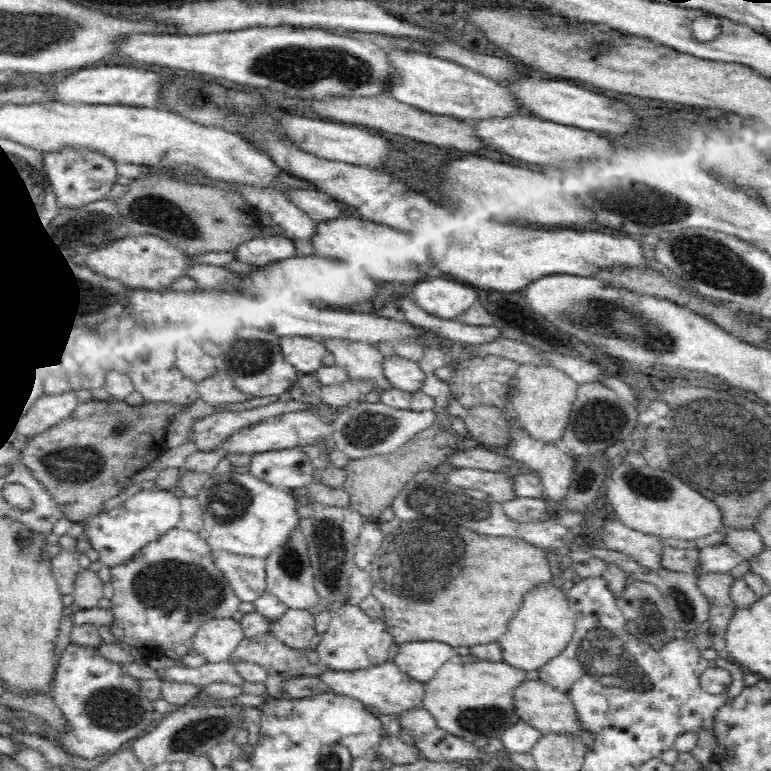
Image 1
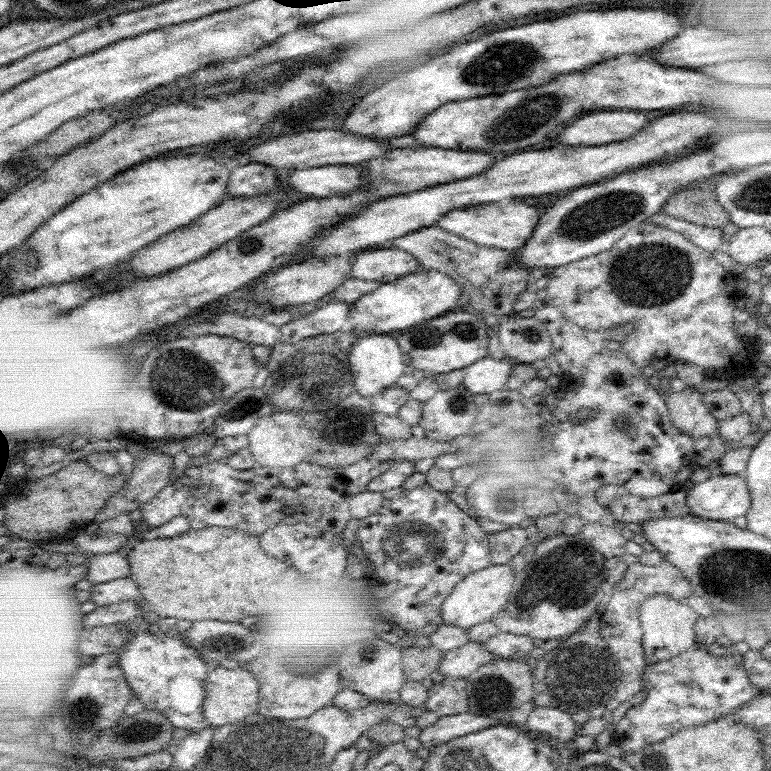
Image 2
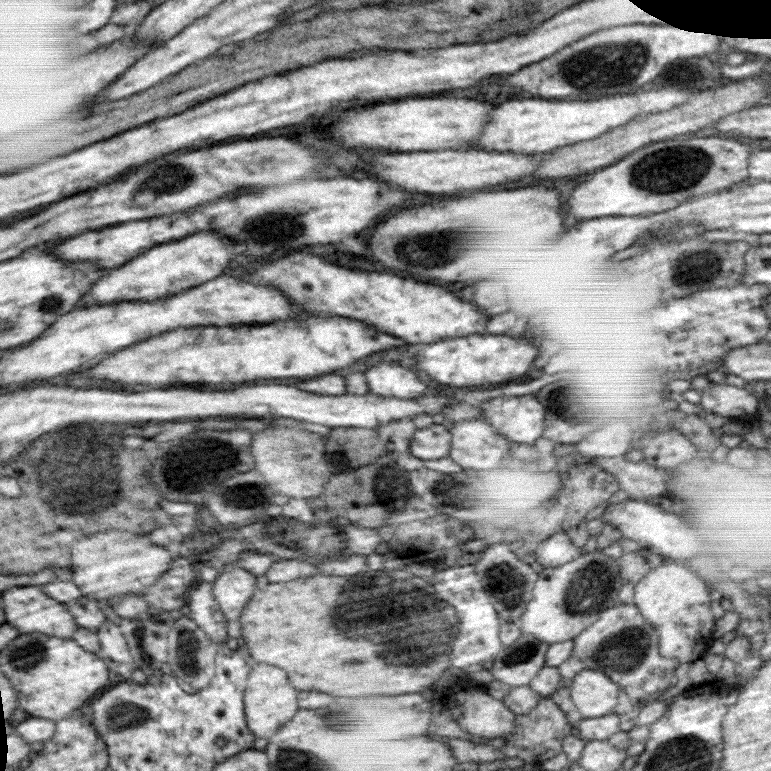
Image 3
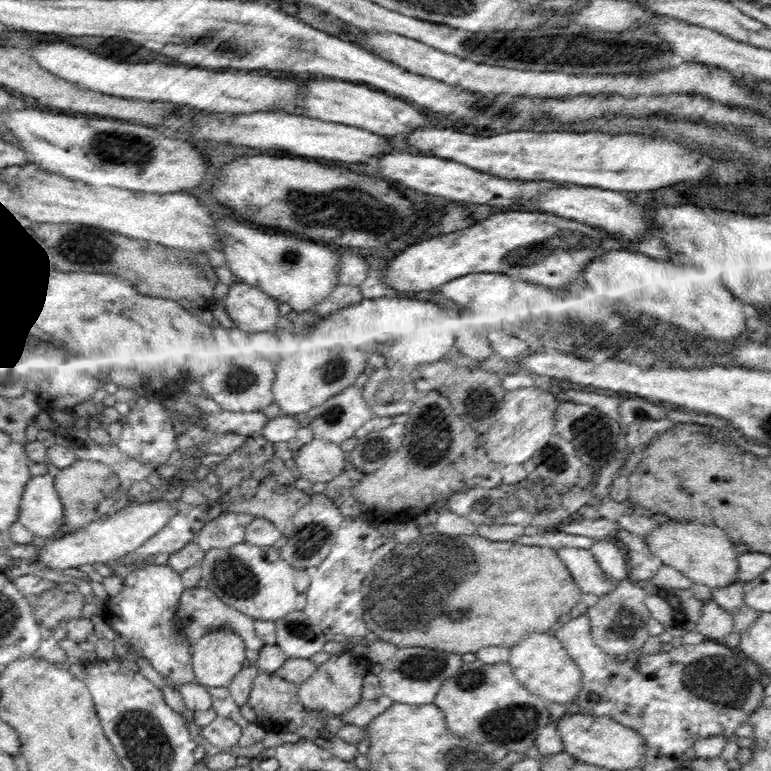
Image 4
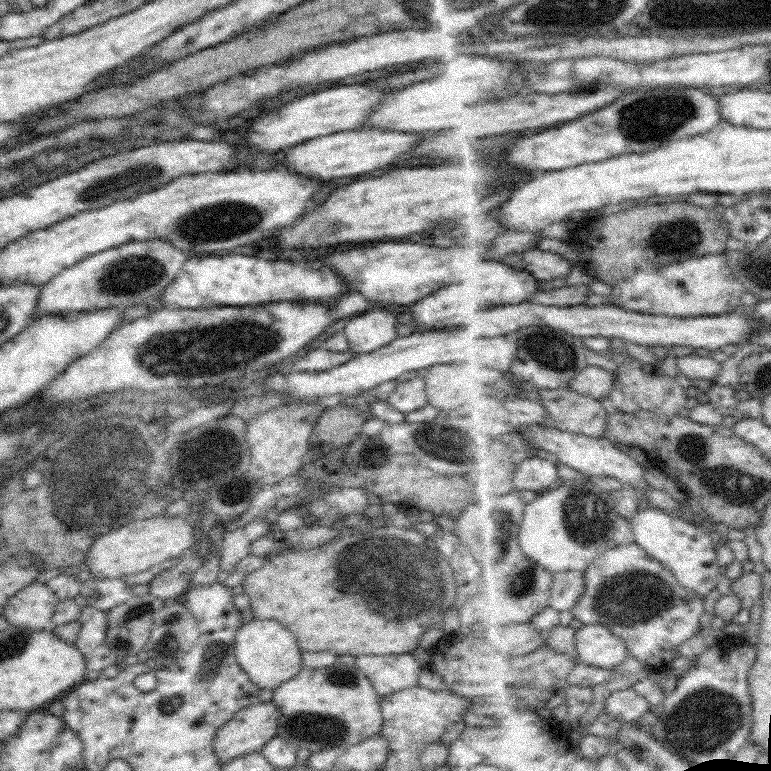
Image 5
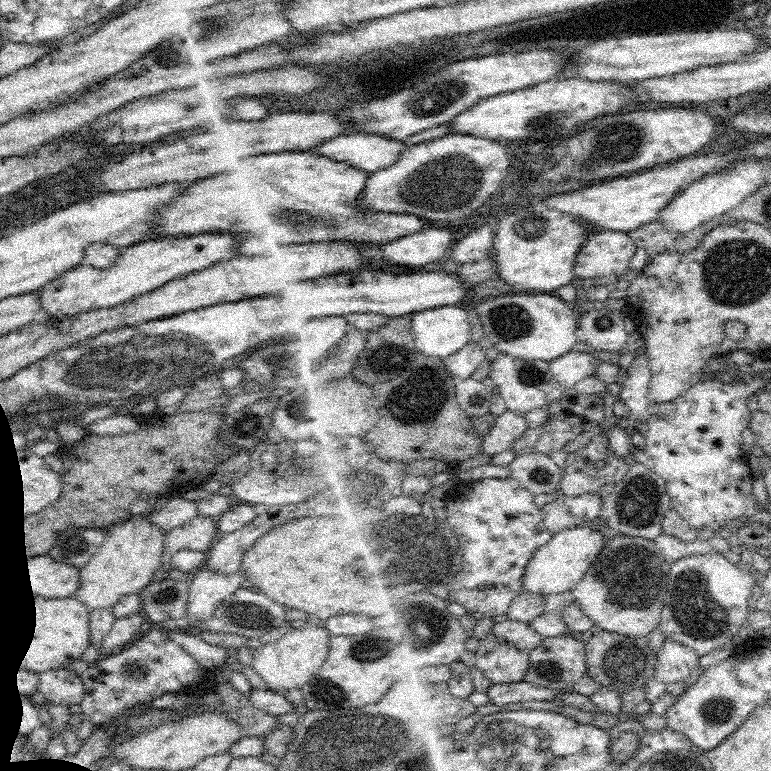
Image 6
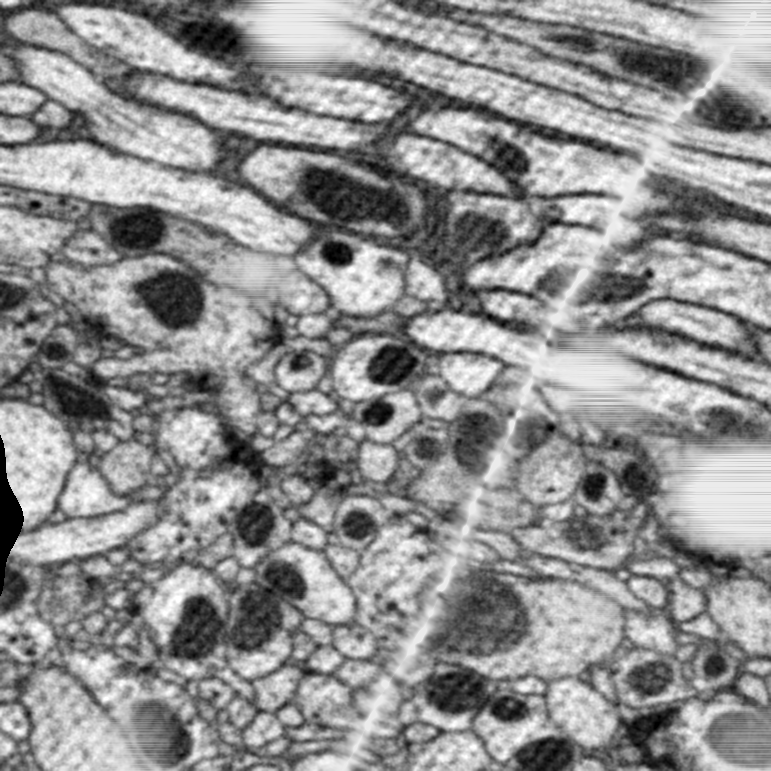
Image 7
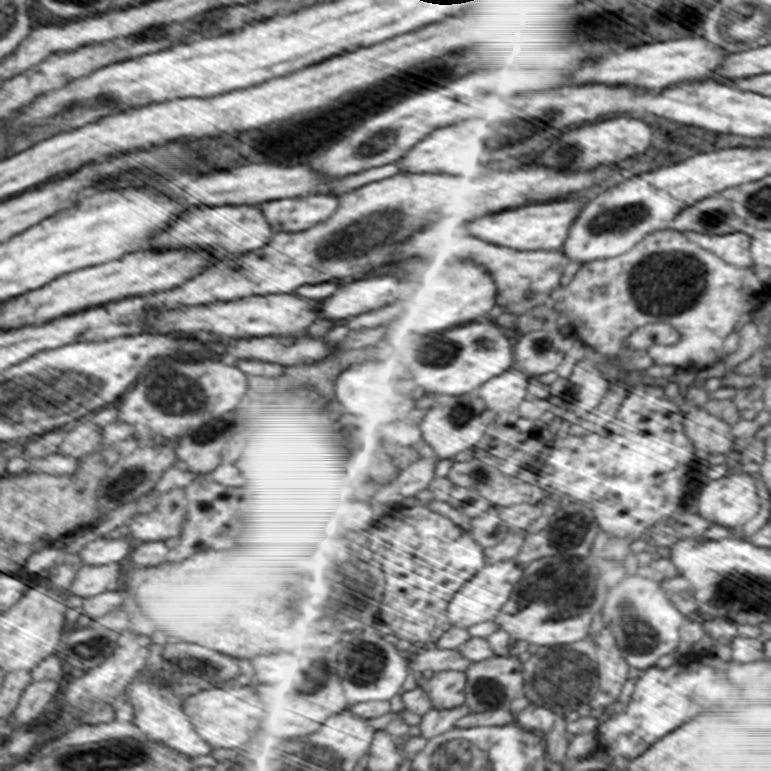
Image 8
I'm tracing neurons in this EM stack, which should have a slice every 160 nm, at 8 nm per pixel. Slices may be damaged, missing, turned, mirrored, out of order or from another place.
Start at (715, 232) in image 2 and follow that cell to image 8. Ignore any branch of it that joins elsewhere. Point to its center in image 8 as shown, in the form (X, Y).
(735, 249)

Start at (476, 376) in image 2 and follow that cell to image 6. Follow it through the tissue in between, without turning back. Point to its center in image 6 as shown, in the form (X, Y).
(567, 371)

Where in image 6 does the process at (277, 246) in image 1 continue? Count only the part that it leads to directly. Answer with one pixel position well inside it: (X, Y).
(603, 254)

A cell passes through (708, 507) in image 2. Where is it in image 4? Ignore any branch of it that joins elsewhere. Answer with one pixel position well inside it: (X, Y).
(41, 512)

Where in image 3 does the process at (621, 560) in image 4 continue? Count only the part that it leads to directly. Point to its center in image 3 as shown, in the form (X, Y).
(171, 742)

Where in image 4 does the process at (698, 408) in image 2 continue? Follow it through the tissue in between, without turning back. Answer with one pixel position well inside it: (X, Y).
(85, 491)

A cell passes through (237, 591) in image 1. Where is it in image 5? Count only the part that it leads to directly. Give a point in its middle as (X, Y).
(566, 588)

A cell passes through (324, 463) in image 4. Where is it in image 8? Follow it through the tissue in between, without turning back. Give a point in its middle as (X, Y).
(417, 478)

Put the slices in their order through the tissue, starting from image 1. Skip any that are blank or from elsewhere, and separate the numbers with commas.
1, 5, 3, 4, 7, 6, 8, 2

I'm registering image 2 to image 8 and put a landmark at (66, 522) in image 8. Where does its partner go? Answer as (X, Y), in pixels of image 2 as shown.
(94, 513)

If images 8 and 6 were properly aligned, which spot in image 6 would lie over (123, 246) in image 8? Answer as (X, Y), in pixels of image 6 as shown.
(212, 209)

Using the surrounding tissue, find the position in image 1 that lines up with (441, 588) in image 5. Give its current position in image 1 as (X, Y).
(382, 568)

